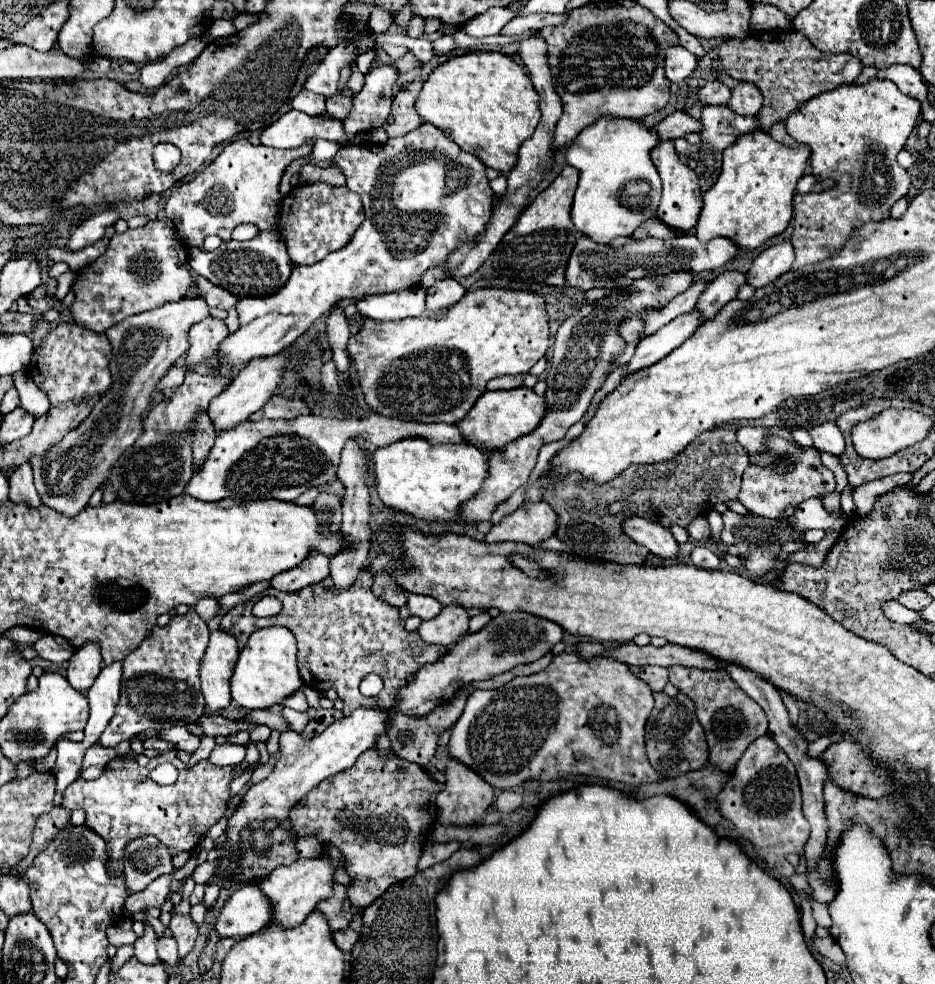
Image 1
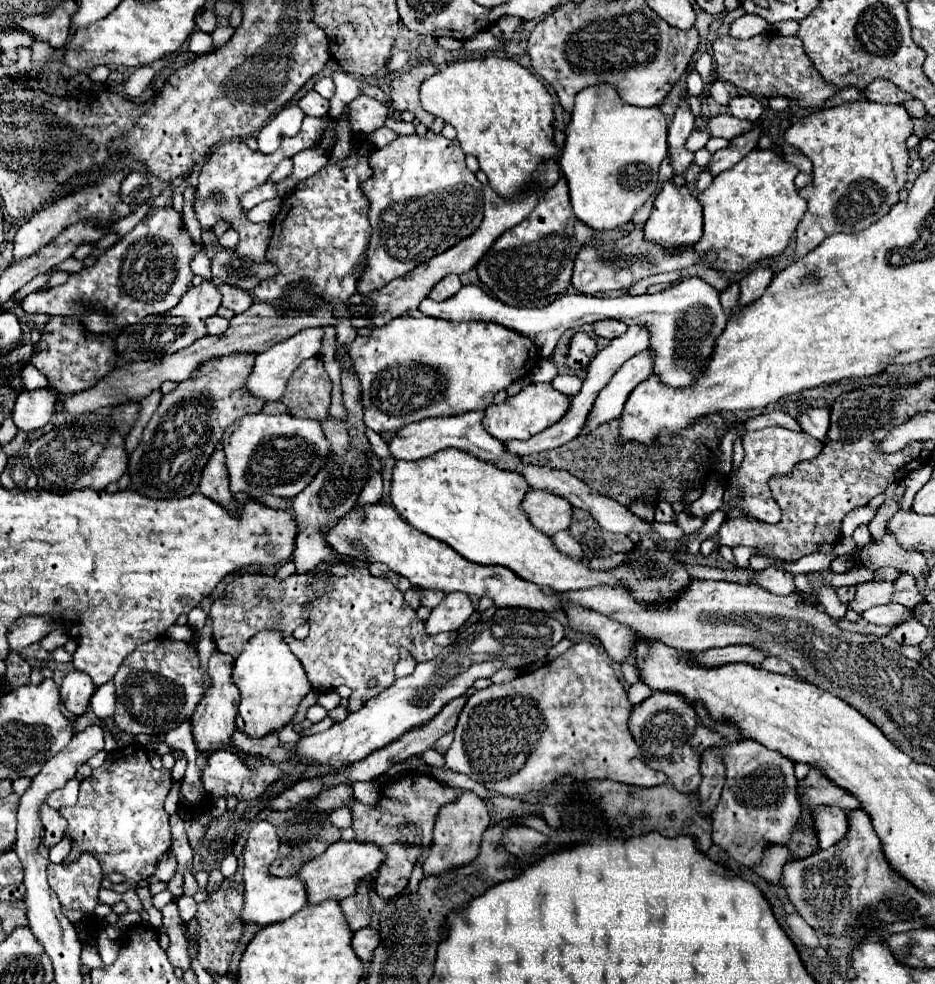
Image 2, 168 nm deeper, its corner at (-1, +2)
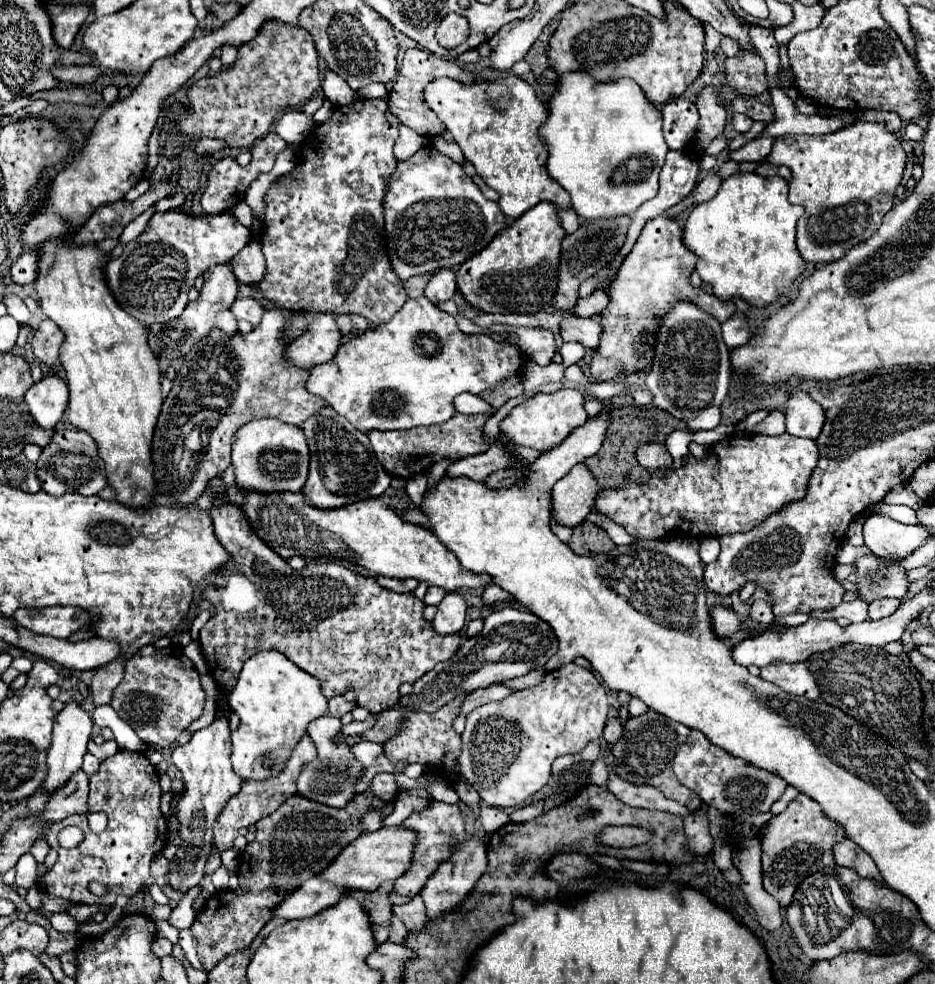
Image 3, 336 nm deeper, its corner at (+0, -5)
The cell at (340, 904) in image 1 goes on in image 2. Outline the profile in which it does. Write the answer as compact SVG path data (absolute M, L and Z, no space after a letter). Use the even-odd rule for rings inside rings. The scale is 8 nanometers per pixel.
M360 882L356 886L356 894L340 900L340 908L346 916L350 930L360 930L360 928L368 926L370 916L372 916L372 908L370 908L370 900L368 900L366 882Z

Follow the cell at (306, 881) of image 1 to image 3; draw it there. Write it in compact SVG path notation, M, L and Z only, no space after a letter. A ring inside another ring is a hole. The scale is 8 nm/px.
M401 825L381 827L373 833L363 833L359 839L347 845L347 849L343 849L341 855L319 877L325 881L341 883L349 889L375 891L385 881L395 881L397 877L407 873L407 867L411 867L415 845L417 845L417 833L413 829L401 829Z

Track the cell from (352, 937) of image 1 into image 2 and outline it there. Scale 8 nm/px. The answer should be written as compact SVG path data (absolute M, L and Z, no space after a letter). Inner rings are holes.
M364 928L364 930L356 930L352 934L352 950L360 960L370 960L372 950L380 944L380 934L372 928Z

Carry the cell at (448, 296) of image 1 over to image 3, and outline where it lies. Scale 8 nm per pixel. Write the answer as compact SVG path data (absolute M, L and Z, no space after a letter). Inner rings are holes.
M439 269L431 275L427 287L425 287L425 297L433 303L447 301L455 295L457 285L455 285L455 271L453 269Z

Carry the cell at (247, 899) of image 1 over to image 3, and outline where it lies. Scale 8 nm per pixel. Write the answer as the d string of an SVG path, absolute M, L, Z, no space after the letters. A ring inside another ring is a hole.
M311 877L307 883L303 883L295 893L291 893L281 905L277 905L273 911L273 917L283 919L305 919L311 917L327 907L333 907L345 897L343 889L335 889L329 881L323 881L319 877Z

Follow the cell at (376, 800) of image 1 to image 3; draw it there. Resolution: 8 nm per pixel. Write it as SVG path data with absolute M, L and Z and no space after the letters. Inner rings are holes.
M431 801L421 813L413 813L403 827L411 827L417 831L417 839L419 845L415 847L415 857L411 863L411 869L397 879L397 889L391 895L391 903L393 905L401 905L401 903L409 903L415 895L421 893L425 879L435 873L435 865L439 865L439 861L447 861L447 857L451 857L453 849L457 845L461 845L467 839L465 833L465 823L461 817L461 811L457 805L447 805L447 803L439 803L439 801Z

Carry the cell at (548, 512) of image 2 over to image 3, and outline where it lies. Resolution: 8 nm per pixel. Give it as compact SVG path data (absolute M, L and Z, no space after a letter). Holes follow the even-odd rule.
M583 463L575 465L561 481L553 487L553 515L561 525L581 525L591 513L599 487L591 471Z

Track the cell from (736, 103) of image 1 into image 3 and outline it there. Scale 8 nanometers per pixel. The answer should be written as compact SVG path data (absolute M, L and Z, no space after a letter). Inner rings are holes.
M733 113L733 117L731 117L731 125L733 125L733 129L735 129L737 133L745 133L745 131L749 131L749 129L751 129L753 121L751 121L749 117L745 117L745 115Z

